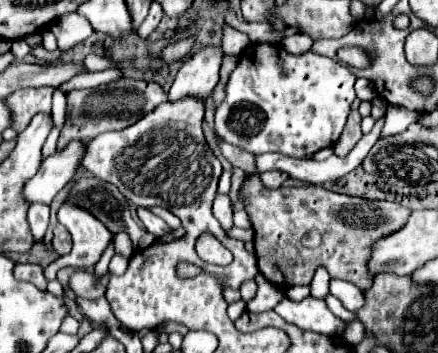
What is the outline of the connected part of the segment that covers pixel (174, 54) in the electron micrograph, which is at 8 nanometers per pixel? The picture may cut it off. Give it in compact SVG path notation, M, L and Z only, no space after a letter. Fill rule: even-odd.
M187 36L187 38L183 38L181 42L177 42L177 44L171 44L171 46L167 46L165 50L163 50L163 58L167 60L167 62L171 62L171 60L179 60L179 58L183 58L185 54L189 54L191 52L191 48L193 48L193 36Z

